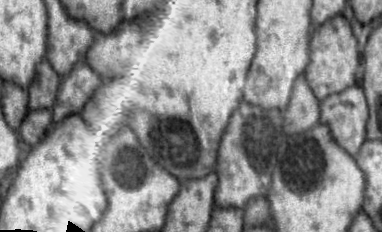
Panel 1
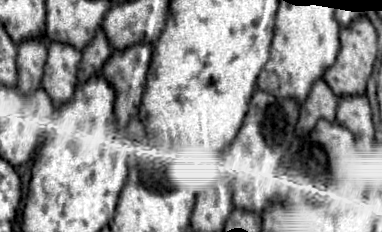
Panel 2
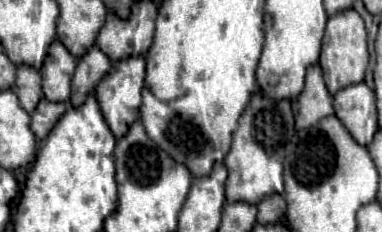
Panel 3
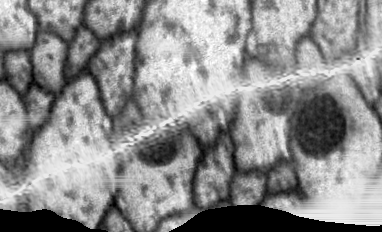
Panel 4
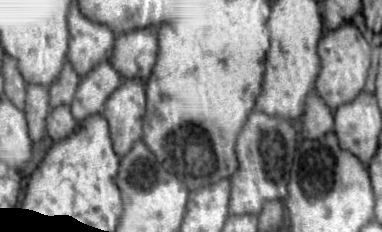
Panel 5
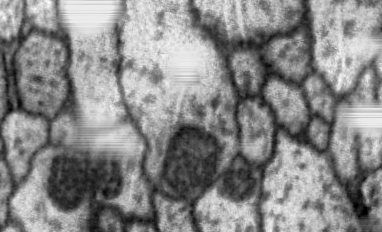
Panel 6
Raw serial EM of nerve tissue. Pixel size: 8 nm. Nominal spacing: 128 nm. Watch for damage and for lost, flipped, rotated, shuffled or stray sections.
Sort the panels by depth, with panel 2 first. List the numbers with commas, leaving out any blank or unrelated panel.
2, 4, 3, 1, 5, 6

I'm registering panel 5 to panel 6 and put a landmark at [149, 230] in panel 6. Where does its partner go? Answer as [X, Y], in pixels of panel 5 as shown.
[232, 228]

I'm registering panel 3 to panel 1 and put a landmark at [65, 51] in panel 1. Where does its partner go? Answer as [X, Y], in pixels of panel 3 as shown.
[81, 44]

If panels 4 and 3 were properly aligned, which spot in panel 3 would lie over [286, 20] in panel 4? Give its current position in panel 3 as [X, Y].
[296, 42]

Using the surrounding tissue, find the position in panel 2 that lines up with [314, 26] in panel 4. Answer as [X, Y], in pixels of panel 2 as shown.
[328, 75]

